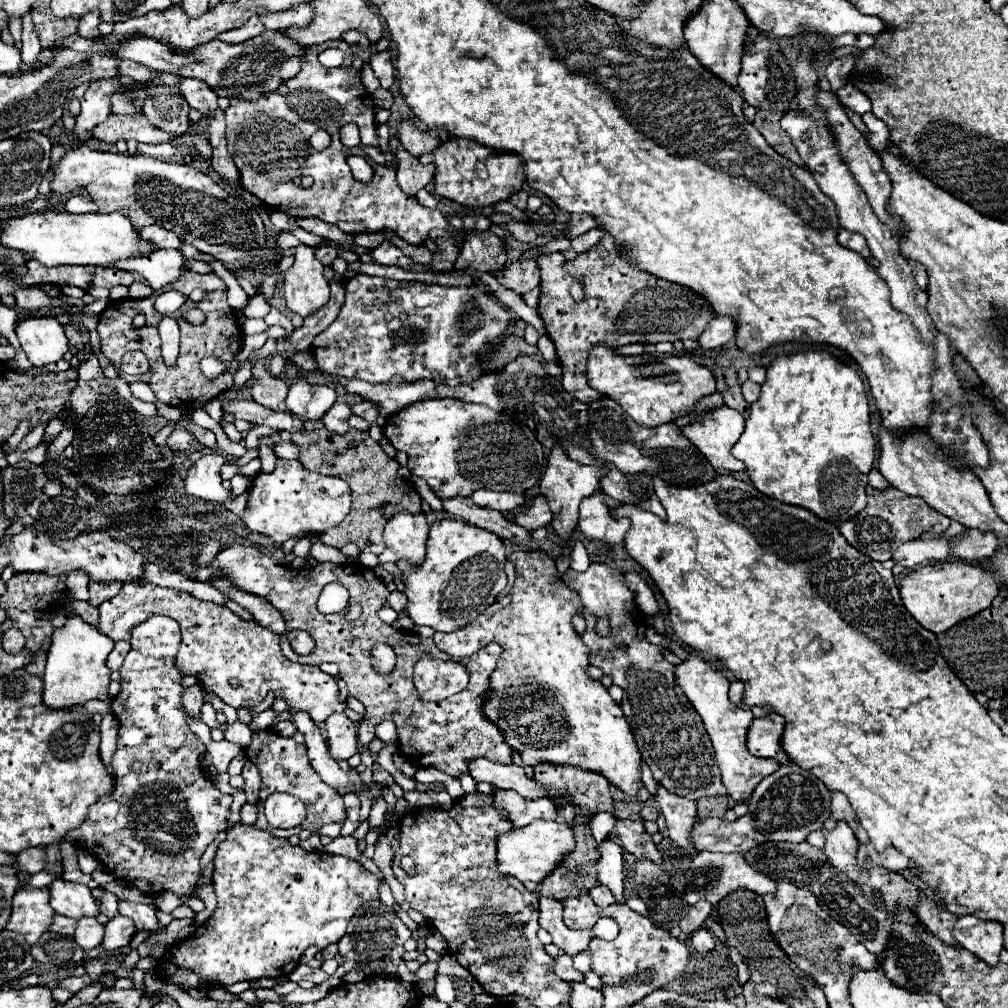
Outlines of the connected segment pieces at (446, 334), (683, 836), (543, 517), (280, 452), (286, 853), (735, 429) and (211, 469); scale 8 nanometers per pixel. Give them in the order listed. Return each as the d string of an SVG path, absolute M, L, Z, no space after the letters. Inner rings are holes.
M355 274L347 282L345 304L343 304L339 316L333 320L333 324L325 332L315 336L311 350L313 350L313 356L317 360L319 370L321 372L329 372L329 374L357 378L357 380L365 380L365 382L371 382L371 384L387 382L391 376L403 376L409 382L427 378L427 380L441 382L441 384L447 384L447 386L459 386L459 384L471 384L471 382L475 382L481 376L479 360L487 358L497 348L501 338L507 334L507 328L509 328L509 310L503 308L501 304L497 304L495 300L491 300L487 294L481 294L477 286L449 288L449 286L435 286L435 284L421 284L421 282L397 282L397 280L387 280L387 278L377 278L377 276L367 276L367 274Z
M659 786L659 794L655 798L661 806L661 814L667 818L667 828L669 828L669 838L679 844L685 856L695 856L697 850L693 848L693 842L689 840L689 832L693 830L695 818L697 816L697 802L675 796L667 792L663 786Z
M537 496L533 500L533 504L527 506L527 510L523 512L523 518L515 518L515 524L523 526L525 530L531 532L531 530L535 530L539 526L547 526L551 522L551 516L553 514L551 514L547 502L541 496Z
M283 440L273 442L273 452L279 458L299 458L299 450L293 442L283 442Z
M235 824L231 830L227 830L227 838L223 842L219 842L219 848L217 848L217 856L215 856L215 872L213 872L213 890L217 894L217 908L213 912L213 916L205 922L205 928L203 928L203 934L197 936L197 938L191 938L187 942L181 942L177 946L173 946L165 958L163 958L163 972L167 974L165 980L167 982L173 982L173 984L185 984L189 982L189 986L193 988L213 988L213 986L225 986L225 984L235 984L235 982L241 982L241 980L259 980L263 976L269 976L269 978L281 978L281 976L287 976L289 972L293 972L297 968L297 962L299 958L303 956L303 952L315 944L319 946L319 950L323 950L325 946L333 944L333 942L339 942L341 936L345 934L345 928L351 920L351 916L355 914L355 910L367 902L367 900L375 900L379 896L379 880L377 876L373 876L371 872L367 872L357 860L351 860L351 858L345 858L345 856L333 856L333 854L325 854L325 852L307 852L303 850L301 846L291 846L287 838L277 838L273 836L269 830L259 830L255 826L249 826L249 824Z
M719 406L705 412L695 422L681 428L681 432L701 450L713 468L725 468L729 472L743 472L741 460L733 458L731 448L739 440L745 428L745 418L729 406Z
M205 454L203 460L197 460L189 468L189 476L185 478L185 490L191 496L209 500L209 502L225 502L231 492L221 486L221 466L223 458L217 454Z

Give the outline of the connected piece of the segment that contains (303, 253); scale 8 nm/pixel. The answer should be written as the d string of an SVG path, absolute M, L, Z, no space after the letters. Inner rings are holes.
M311 246L295 248L295 262L285 274L287 308L301 318L311 316L329 302L329 284L323 278L323 264L315 258Z

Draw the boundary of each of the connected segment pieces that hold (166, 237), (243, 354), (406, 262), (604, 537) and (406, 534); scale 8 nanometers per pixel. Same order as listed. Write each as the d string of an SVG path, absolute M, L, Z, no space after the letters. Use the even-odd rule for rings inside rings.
M155 224L153 226L145 226L145 228L139 228L137 232L141 232L141 238L143 240L149 240L149 244L153 244L153 250L179 248L181 246L181 240L171 230L159 228Z
M257 334L254 336L244 336L244 344L242 344L241 351L237 352L236 360L237 366L241 368L243 362L249 358L249 354L256 348L261 348L267 341L267 334Z
M383 242L375 250L371 250L371 258L377 264L383 264L383 266L401 266L401 268L407 268L407 266L413 266L415 264L409 256L405 256L399 248L395 248L389 242Z
M595 492L587 500L581 502L579 508L579 530L587 540L601 540L607 548L623 542L625 532L629 530L627 518L611 518L609 506L603 502L605 494Z
M397 512L385 524L385 552L379 556L379 562L399 562L407 560L409 564L421 564L425 558L425 542L429 536L427 516L423 512Z

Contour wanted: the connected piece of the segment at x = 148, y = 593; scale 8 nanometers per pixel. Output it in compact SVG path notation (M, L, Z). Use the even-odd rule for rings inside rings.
M145 582L145 584L123 584L121 592L115 598L103 602L99 606L99 610L101 610L99 632L111 636L113 640L129 640L129 632L133 630L133 626L141 624L149 616L165 614L165 616L173 618L181 626L181 634L183 634L181 650L177 656L177 668L181 672L185 672L187 676L195 676L207 692L215 692L221 700L225 700L227 704L231 704L235 708L255 706L255 704L263 702L265 696L273 690L277 696L287 700L289 710L309 712L315 724L323 724L333 712L345 712L345 704L339 700L339 686L337 686L335 676L321 672L317 666L305 666L305 664L287 660L281 652L281 646L279 646L279 634L269 632L267 628L261 628L257 622L241 620L225 606L217 606L213 602L201 602L201 600L193 598L189 592L181 592L181 590L173 590L173 588L159 588L159 586ZM231 678L239 678L241 686L233 688L229 684Z

